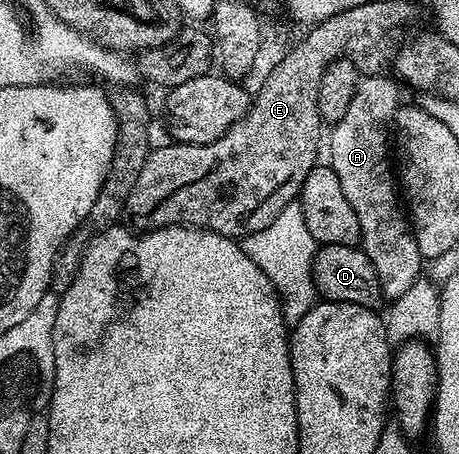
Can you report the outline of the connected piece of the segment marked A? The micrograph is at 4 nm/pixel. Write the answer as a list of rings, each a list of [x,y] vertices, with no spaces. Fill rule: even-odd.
[[[364,76],[353,99],[349,99],[349,109],[343,118],[330,126],[329,164],[337,179],[341,179],[341,191],[345,191],[349,207],[357,211],[362,251],[369,263],[373,263],[373,271],[377,271],[377,279],[387,299],[400,297],[409,291],[409,287],[420,280],[419,268],[425,265],[397,192],[396,178],[395,181],[391,178],[391,165],[387,162],[387,129],[389,133],[401,104],[398,88],[394,76]]]

